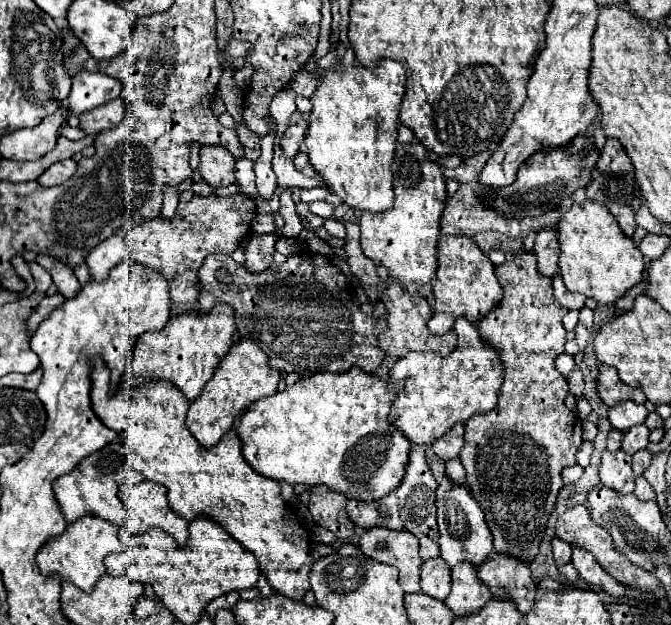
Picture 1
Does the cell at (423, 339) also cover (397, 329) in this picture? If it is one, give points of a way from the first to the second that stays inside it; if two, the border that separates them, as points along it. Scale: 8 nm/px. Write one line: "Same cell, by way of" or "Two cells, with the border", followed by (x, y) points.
Same cell, by way of (410, 337)

